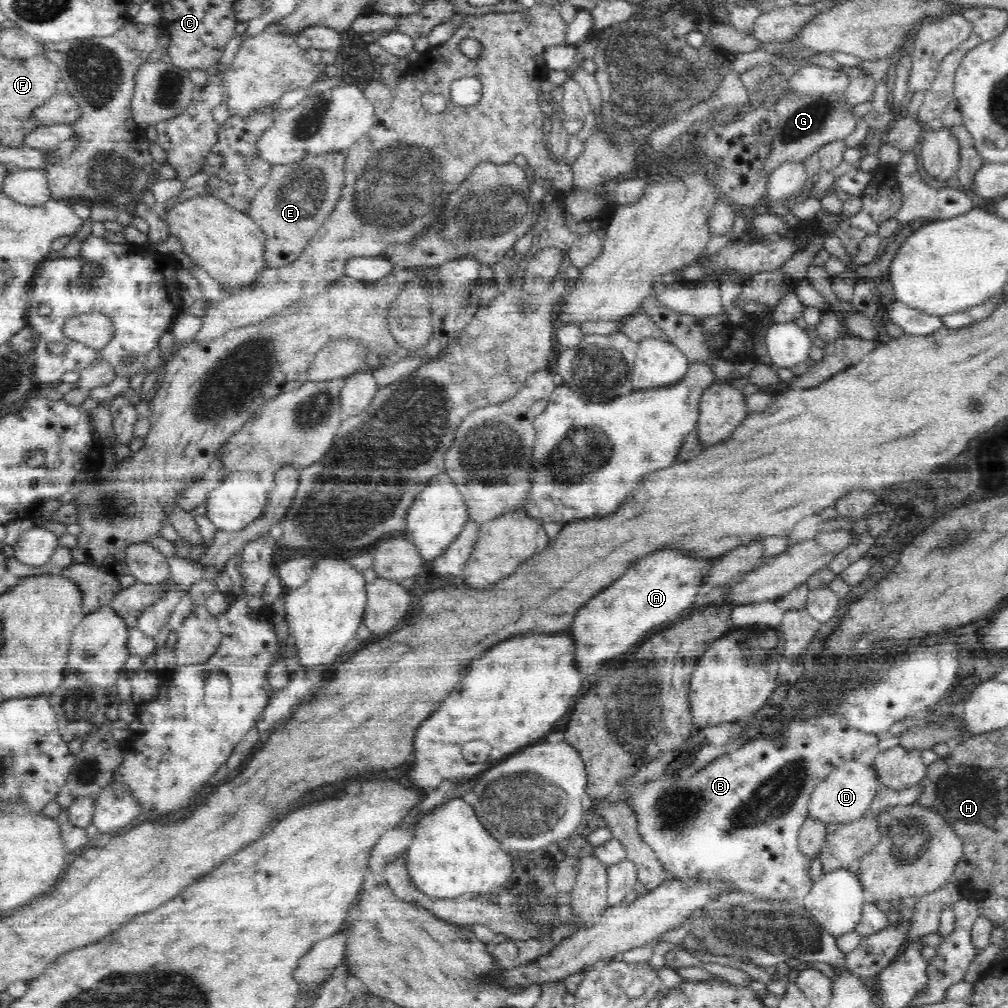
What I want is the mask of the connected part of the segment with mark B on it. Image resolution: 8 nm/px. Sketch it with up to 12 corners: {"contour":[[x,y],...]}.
{"contour":[[837,716],[627,801],[669,878],[813,886],[811,795],[876,734]]}

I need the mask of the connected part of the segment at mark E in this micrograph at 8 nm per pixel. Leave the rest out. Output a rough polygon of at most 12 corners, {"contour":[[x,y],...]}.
{"contour":[[344,151],[271,165],[248,215],[267,268],[290,266],[334,210]]}

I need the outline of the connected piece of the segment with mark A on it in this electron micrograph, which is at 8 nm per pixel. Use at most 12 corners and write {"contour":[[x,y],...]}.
{"contour":[[640,558],[576,614],[578,670],[594,674],[673,623],[712,560]]}

